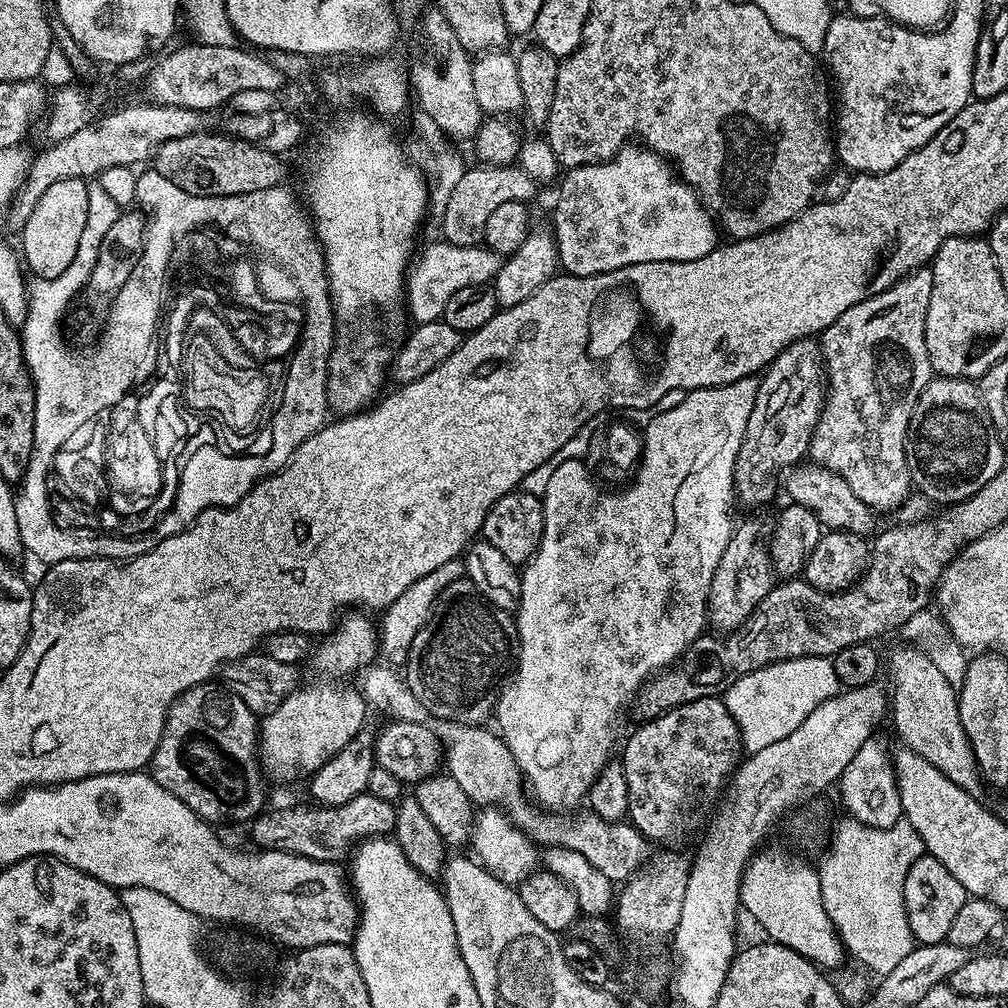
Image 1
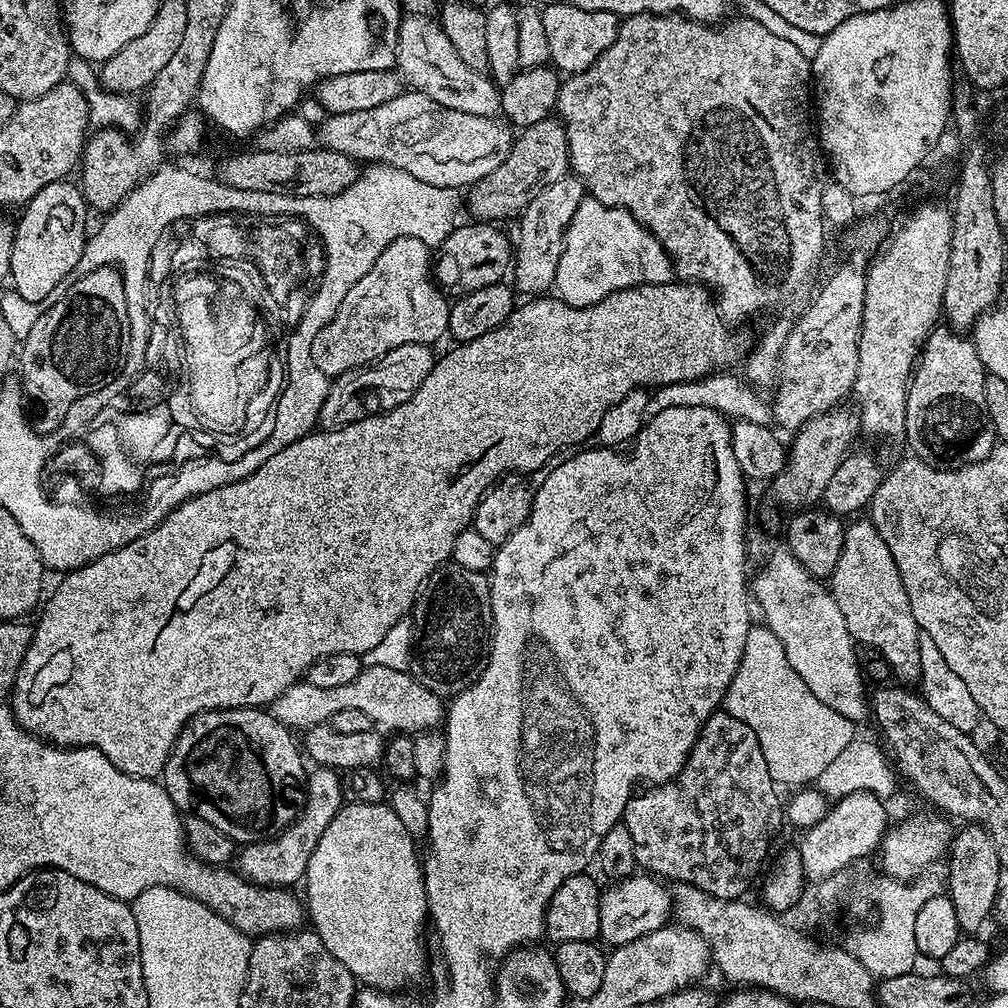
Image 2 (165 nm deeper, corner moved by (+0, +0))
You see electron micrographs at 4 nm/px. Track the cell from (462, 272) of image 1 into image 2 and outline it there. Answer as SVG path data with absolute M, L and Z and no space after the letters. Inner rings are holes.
M403 236L390 242L378 262L350 286L350 294L342 298L342 306L338 306L334 318L314 338L312 357L318 370L335 378L379 360L398 346L435 345L435 340L445 339L448 331L450 300L443 295L447 296L434 279L430 249L418 238Z

